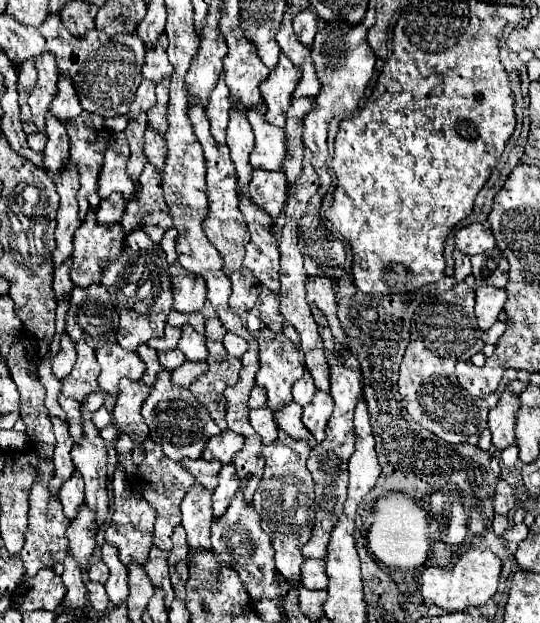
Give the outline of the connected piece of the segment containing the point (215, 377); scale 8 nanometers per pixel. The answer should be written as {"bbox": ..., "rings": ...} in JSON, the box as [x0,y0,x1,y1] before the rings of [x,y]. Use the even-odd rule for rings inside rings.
{"bbox":[189,317,241,431],"rings":[[[217,317],[207,319],[205,323],[205,337],[207,337],[207,363],[209,363],[209,371],[205,375],[201,375],[191,387],[189,391],[199,399],[199,403],[203,403],[203,407],[207,407],[211,419],[219,425],[221,431],[227,431],[227,423],[225,423],[225,407],[227,407],[227,399],[225,399],[225,389],[233,387],[239,379],[239,369],[241,369],[241,361],[237,357],[231,357],[225,347],[223,347],[223,337],[225,337],[225,327],[221,325],[221,321]]]}

